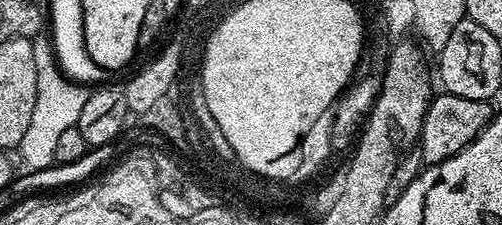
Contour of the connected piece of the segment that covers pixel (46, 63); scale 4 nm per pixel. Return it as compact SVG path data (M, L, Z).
M45 35L33 37L36 70L36 102L32 110L31 122L25 131L23 140L16 147L17 155L28 162L33 170L45 170L54 164L56 145L64 130L75 127L80 118L80 110L84 110L88 92L81 83L75 83L59 68L55 59L54 45Z

